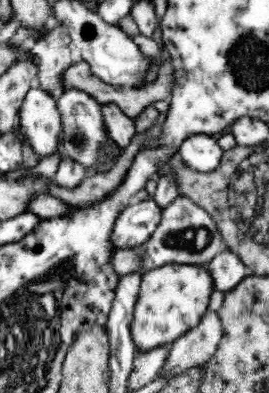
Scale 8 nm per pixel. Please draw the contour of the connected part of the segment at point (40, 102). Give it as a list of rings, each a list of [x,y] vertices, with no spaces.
[[[34,83],[27,91],[18,116],[21,134],[38,160],[57,152],[62,121],[57,101],[50,94]]]

